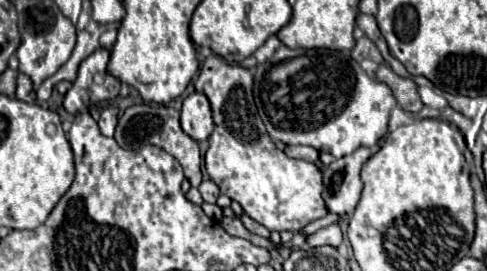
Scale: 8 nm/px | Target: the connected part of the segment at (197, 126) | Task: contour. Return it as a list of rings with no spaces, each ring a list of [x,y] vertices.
[[[194,92],[184,98],[182,112],[180,112],[180,124],[182,124],[182,130],[198,142],[210,138],[214,124],[212,124],[210,102],[204,94]]]

